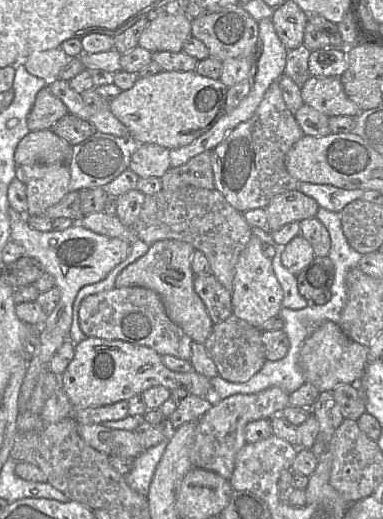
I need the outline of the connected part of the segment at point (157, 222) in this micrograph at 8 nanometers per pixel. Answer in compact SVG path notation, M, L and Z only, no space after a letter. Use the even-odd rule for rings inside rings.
M186 186L173 191L161 189L154 195L146 196L133 230L138 239L148 245L166 239L190 243L195 250L204 253L209 261L213 276L231 293L238 258L252 235L251 227L245 220L243 213L233 208L216 188L208 190L193 186Z

